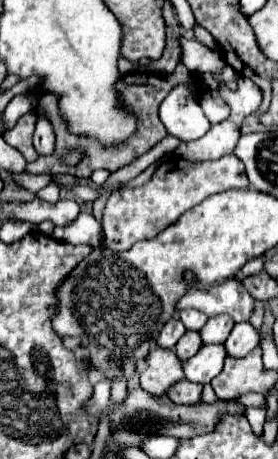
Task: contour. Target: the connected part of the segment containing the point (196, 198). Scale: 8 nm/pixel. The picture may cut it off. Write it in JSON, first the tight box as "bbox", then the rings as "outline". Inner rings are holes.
{"bbox":[102,156,249,252],"outline":[[[179,156],[161,164],[149,182],[139,188],[125,188],[111,194],[105,204],[102,217],[104,232],[103,246],[111,248],[113,252],[123,252],[131,248],[131,244],[139,240],[151,240],[162,232],[171,222],[175,222],[183,212],[191,210],[195,204],[201,204],[205,198],[225,192],[229,188],[247,188],[249,180],[245,176],[243,162],[233,156],[221,156],[213,162],[189,162]]]}

